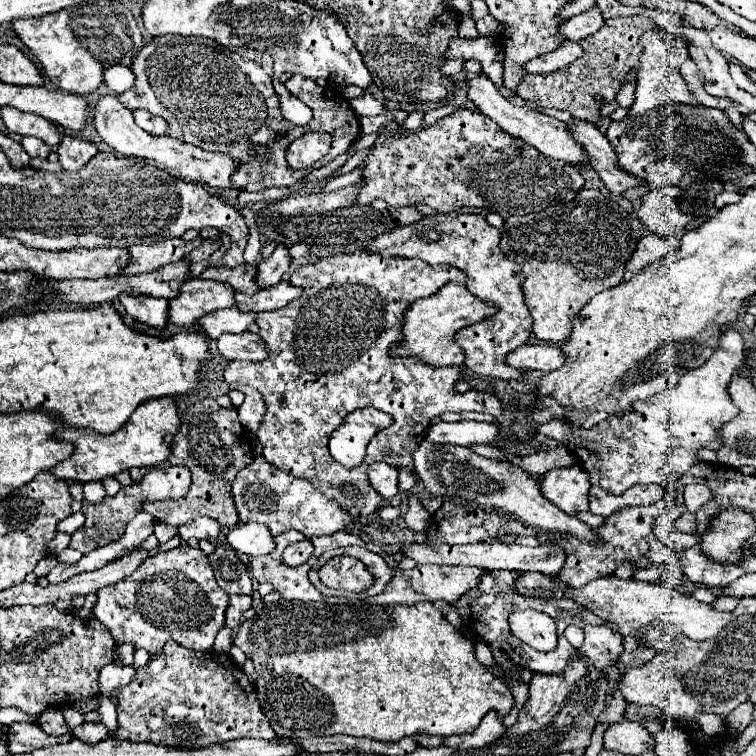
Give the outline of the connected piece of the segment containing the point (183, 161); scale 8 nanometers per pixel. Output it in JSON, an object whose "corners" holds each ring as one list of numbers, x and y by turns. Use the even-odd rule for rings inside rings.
{"corners":[[103,95,95,109,95,129,99,131,101,139,105,145,109,145,115,153,123,155,123,157,143,157,149,161,155,161,157,165,163,165,167,169,173,169,179,177,189,177,191,183,201,183,201,185,209,185,211,189,237,189,231,183,231,175,237,169,237,161,231,159,225,153,209,153,203,151,195,145,177,141,173,137,153,137,147,135,141,127,135,125,133,121,133,113,115,97,115,95]]}

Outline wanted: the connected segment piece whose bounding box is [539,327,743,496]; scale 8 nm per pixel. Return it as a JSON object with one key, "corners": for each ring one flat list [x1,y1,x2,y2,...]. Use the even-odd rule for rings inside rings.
{"corners":[[727,327,719,347,707,359,705,365,685,373,669,391,661,391,645,401,633,403,633,413,613,415,591,429,569,427,561,421,541,425,541,433,565,445,579,465,589,473,591,484,602,487,614,495,622,495,625,489,637,483,667,483,683,477,695,463,699,463,699,451,717,451,723,447,719,429,737,415,737,407,729,397,729,381,733,371,743,361,743,339]]}

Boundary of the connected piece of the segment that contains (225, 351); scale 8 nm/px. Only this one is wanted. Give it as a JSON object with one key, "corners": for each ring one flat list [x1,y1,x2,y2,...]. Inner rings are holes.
{"corners":[[249,331,239,333,239,335,225,333,217,339,217,347,219,347,219,353,229,361,235,361,235,359,263,361,267,357,267,349,265,349,263,339,255,333,249,333]]}

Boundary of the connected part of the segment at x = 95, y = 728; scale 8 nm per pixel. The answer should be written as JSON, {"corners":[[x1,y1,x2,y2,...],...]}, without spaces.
{"corners":[[83,723,83,725,75,727,73,733,75,733,77,739,81,739,83,743,89,743,89,745,101,743,101,741,105,741,109,737,103,723]]}

